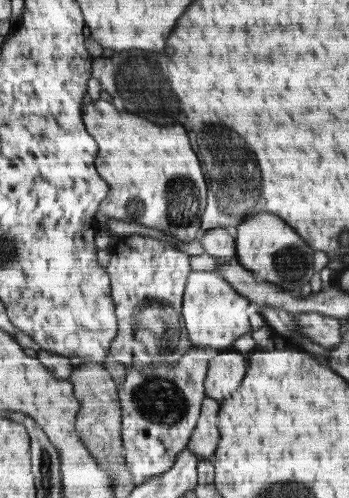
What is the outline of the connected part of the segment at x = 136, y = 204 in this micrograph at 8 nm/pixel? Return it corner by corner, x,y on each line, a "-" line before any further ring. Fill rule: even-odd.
101,99
85,105
81,116
89,133
96,141
101,141
96,169
113,186
101,204
101,213
107,218
159,229
181,242
193,241
201,227
207,185
199,159
189,145
187,131
181,125
175,131
169,127
159,127
133,113
115,111
111,102
-
169,193
173,193
171,201

